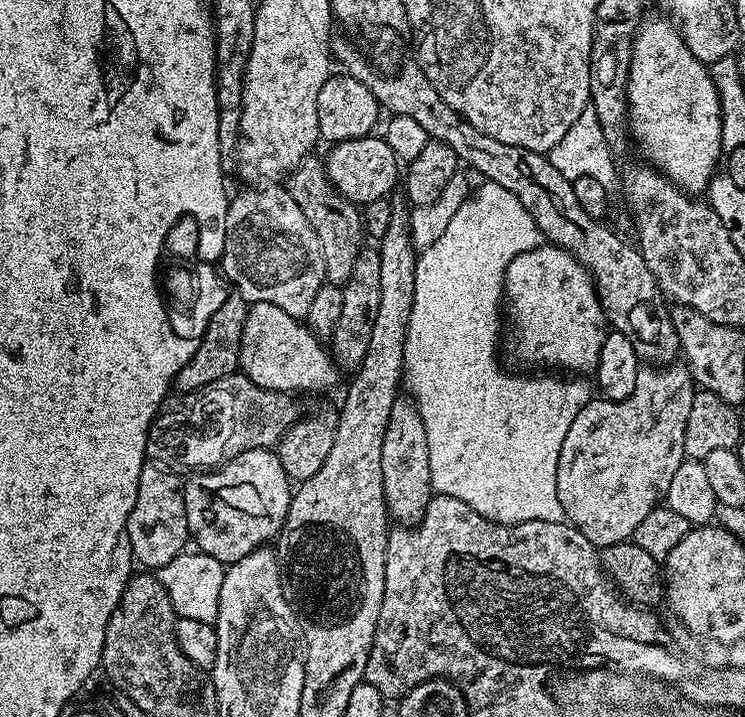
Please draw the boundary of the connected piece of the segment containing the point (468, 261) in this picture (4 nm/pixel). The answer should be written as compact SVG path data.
M487 182L481 183L481 188L471 193L467 200L462 202L462 206L458 206L458 214L454 214L454 218L450 221L450 226L446 226L446 231L434 241L434 246L423 249L416 258L416 273L414 274L414 310L410 310L410 326L406 334L406 346L404 347L404 371L406 373L406 388L409 388L411 399L414 401L418 414L422 414L422 426L426 426L426 446L430 446L430 478L432 479L433 493L449 496L450 498L458 498L458 502L466 502L466 506L470 506L474 510L478 510L478 514L482 514L486 518L490 518L499 524L521 524L522 522L530 522L537 520L538 522L558 522L565 523L564 511L562 510L562 502L558 502L558 458L562 454L562 442L566 442L566 430L570 430L570 422L574 422L574 418L578 418L578 414L587 404L592 403L594 399L594 388L591 383L587 384L584 378L568 378L572 380L559 380L556 374L544 374L548 376L515 376L512 372L507 372L502 365L496 361L496 347L502 344L502 301L504 298L504 272L510 266L510 262L514 262L514 258L518 258L518 254L522 254L526 250L534 250L540 247L542 243L542 234L538 230L538 226L534 222L534 218L530 218L530 214L522 206L522 202L518 202L518 198L514 194L510 194L510 190L506 190L506 186L498 186Z

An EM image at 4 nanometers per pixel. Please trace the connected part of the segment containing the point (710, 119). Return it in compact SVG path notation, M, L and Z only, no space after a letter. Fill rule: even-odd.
M641 19L636 32L630 62L628 79L628 126L630 140L641 152L643 159L668 176L684 192L707 193L708 184L717 175L718 165L725 151L722 146L722 114L720 113L719 92L709 65L703 64L690 52L690 46L682 38L680 29L671 19Z

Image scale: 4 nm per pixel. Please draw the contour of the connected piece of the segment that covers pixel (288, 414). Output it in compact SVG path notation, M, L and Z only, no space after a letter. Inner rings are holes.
M234 371L226 378L205 388L169 395L160 405L160 410L152 420L148 431L147 459L165 466L175 466L180 470L185 470L184 468L211 470L220 467L221 464L227 464L237 452L279 445L280 440L290 430L290 426L294 426L302 415L302 409L296 400L299 399L295 395L286 392L271 392L258 387L239 371Z

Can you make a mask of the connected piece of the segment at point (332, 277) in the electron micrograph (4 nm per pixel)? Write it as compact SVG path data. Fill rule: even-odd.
M316 154L305 156L304 161L288 173L286 187L290 198L294 198L294 202L298 202L298 207L302 209L302 214L306 214L306 222L314 226L314 234L318 234L327 283L342 286L350 278L350 270L354 270L354 262L366 240L361 209L350 203L337 188L332 187L328 172L324 169L324 160L316 157Z

